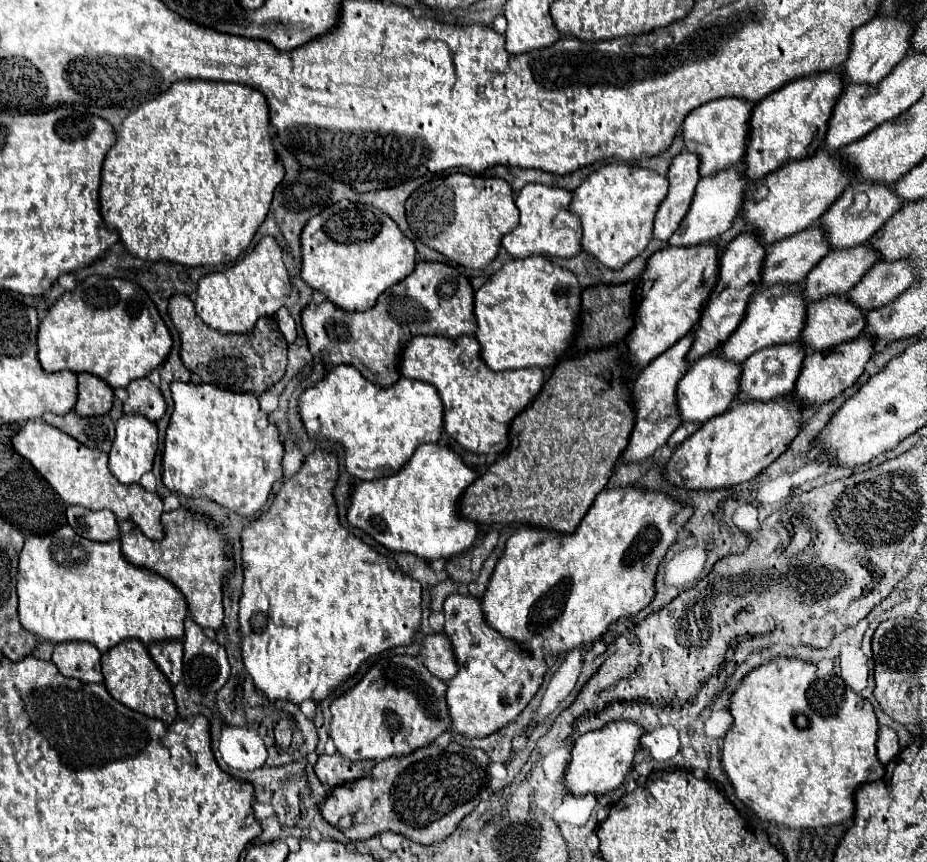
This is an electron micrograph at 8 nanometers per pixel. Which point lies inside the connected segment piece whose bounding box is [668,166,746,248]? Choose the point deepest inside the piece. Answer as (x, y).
(716, 203)

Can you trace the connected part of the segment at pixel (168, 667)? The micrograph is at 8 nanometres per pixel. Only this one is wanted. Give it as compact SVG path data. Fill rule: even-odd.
M182 640L152 642L148 644L148 652L172 684L182 678Z

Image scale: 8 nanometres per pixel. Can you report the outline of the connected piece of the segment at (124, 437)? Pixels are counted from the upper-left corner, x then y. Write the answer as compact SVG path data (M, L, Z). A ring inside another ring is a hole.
M124 414L116 422L116 438L114 438L114 444L112 444L112 450L110 450L108 468L118 478L118 482L136 484L136 482L140 482L142 474L152 470L156 450L158 450L158 430L156 430L156 426L150 420L146 420L144 416Z

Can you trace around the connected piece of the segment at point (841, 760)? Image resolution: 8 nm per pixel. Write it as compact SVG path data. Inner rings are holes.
M774 656L768 664L762 664L754 670L750 670L740 686L730 696L730 716L734 718L732 728L722 738L722 770L728 774L728 778L734 784L736 796L742 800L744 806L752 808L760 820L774 822L778 826L786 828L818 828L818 826L832 826L840 824L854 816L854 792L860 784L880 780L884 776L884 766L876 758L876 738L878 738L878 720L874 714L874 708L868 700L864 700L860 694L852 692L850 686L844 684L844 680L836 674L820 674L816 664L794 658L794 656Z

